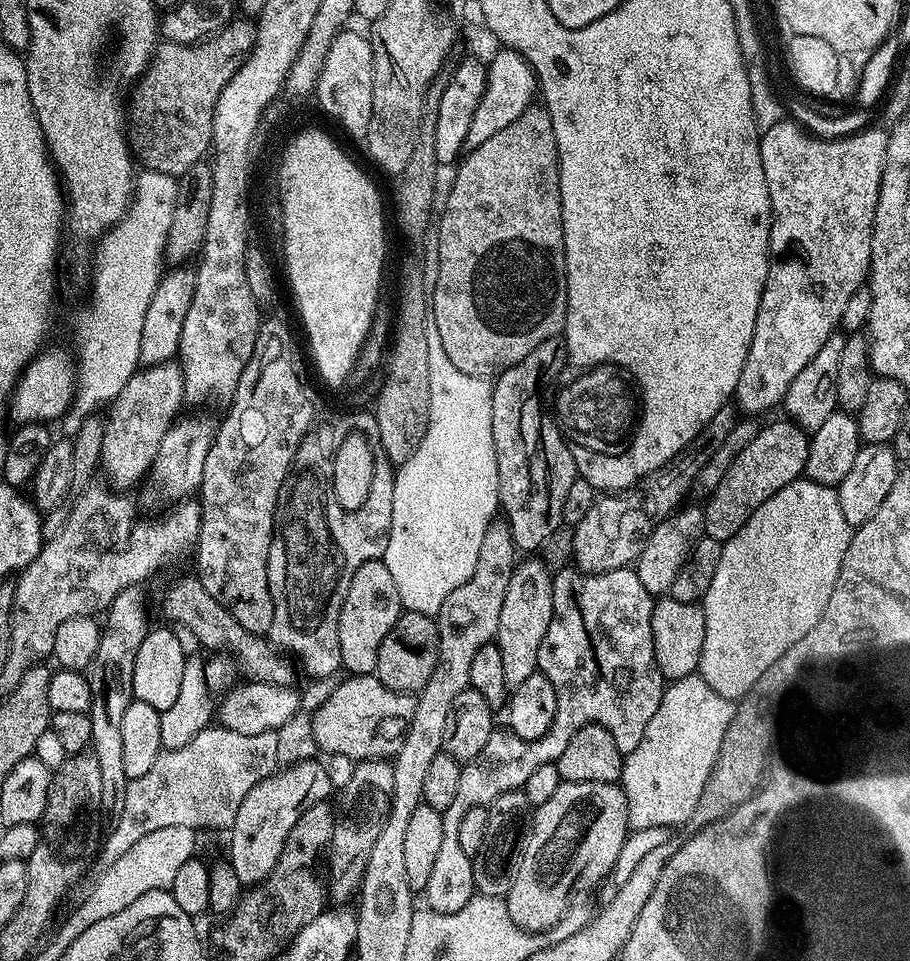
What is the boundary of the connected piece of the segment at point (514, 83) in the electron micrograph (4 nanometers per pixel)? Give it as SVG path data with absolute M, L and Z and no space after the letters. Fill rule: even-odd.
M501 47L500 53L487 65L486 86L482 98L478 98L478 110L474 110L474 118L470 118L470 130L466 130L464 148L471 150L482 146L486 138L498 134L498 130L514 122L527 108L533 107L532 95L537 95L538 81L528 61L512 48Z

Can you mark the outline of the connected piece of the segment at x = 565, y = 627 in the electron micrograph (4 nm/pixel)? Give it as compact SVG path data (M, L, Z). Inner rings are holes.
M569 566L561 570L560 576L558 572L553 579L552 597L554 610L550 628L542 638L536 667L546 678L550 678L550 686L554 686L554 722L550 722L550 730L546 730L546 734L542 734L542 738L537 740L523 740L510 730L494 730L486 741L486 746L482 746L476 757L461 767L454 802L450 802L450 806L446 806L442 813L442 838L438 854L434 858L434 866L430 866L430 878L422 889L422 896L428 899L427 907L443 916L454 914L454 910L462 910L462 906L466 906L466 902L470 902L476 892L472 857L462 850L461 843L458 842L458 826L471 807L487 806L502 794L523 789L526 778L530 778L530 774L534 774L538 766L546 766L562 758L566 742L570 742L570 738L574 738L574 734L587 724L601 724L603 728L610 730L614 742L618 742L620 752L632 752L634 746L642 742L642 734L646 734L646 726L650 724L654 710L658 710L662 702L666 681L656 669L650 630L654 597L642 586L642 582L638 582L638 576L631 567L595 574L578 574L575 567Z

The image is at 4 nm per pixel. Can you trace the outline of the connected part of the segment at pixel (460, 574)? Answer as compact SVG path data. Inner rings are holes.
M431 318L426 322L426 354L430 362L428 424L420 444L395 469L390 538L382 559L386 570L390 570L394 577L394 586L398 586L401 605L407 611L435 617L446 597L474 574L482 538L498 512L500 483L492 437L493 381L483 376L462 374L454 362L446 358L446 350L442 350L442 340L438 338L438 326L434 326Z

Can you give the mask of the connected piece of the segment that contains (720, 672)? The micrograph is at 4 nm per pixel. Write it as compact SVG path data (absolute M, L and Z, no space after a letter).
M801 478L782 486L782 490L778 490L778 494L766 498L766 502L762 502L762 506L758 506L758 510L754 510L754 514L750 514L746 526L742 530L738 530L738 534L734 534L734 538L723 541L722 560L718 562L714 580L710 582L710 588L702 601L706 636L702 642L698 674L708 683L710 690L722 694L722 698L727 700L739 701L748 695L748 691L756 685L758 678L762 678L762 674L766 674L766 670L775 668L776 663L783 660L784 655L790 652L793 646L798 644L804 636L808 636L810 630L814 630L818 626L818 622L823 620L824 611L830 602L830 594L834 594L834 590L837 588L838 574L842 570L842 558L853 539L854 528L853 525L846 522L846 518L842 518L842 506L838 502L836 488Z

